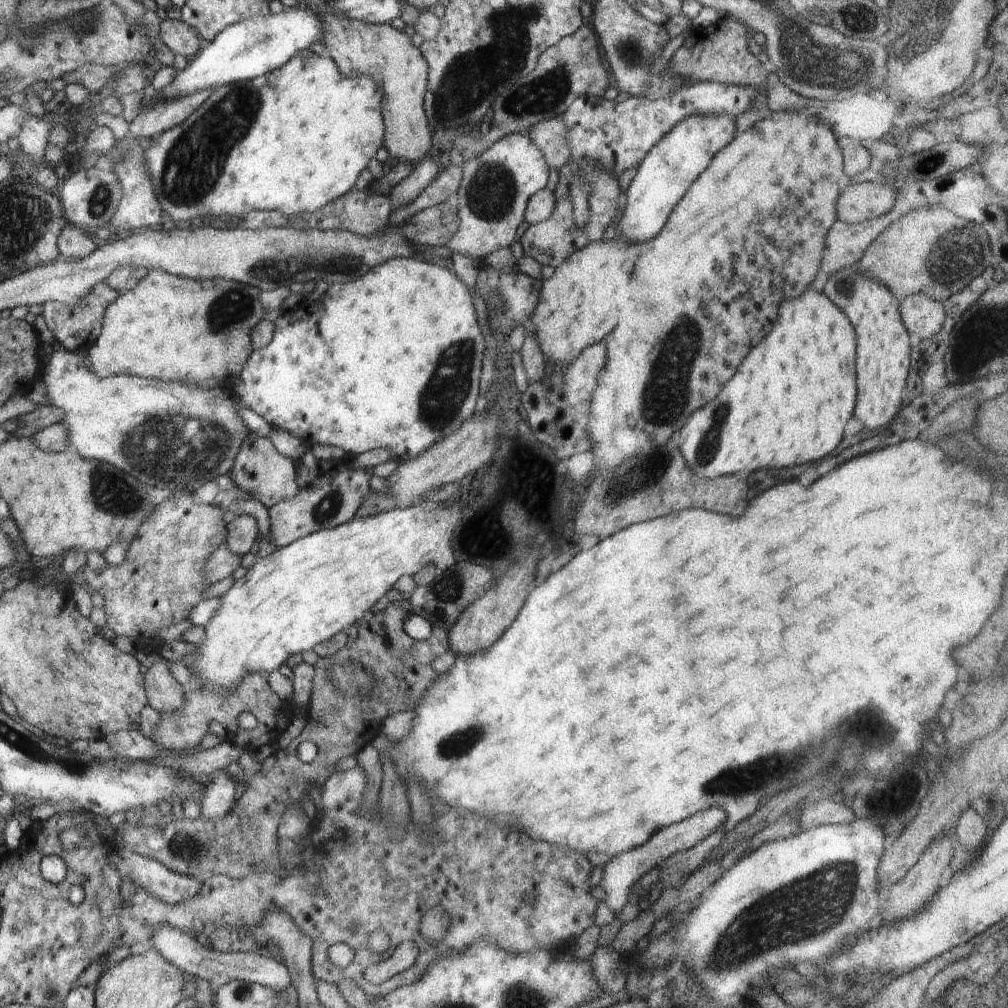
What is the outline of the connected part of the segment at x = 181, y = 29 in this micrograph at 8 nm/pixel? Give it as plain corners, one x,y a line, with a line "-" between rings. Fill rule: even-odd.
167,17
161,20
160,28
161,39
175,55
181,54
190,60
203,47
197,30
182,20

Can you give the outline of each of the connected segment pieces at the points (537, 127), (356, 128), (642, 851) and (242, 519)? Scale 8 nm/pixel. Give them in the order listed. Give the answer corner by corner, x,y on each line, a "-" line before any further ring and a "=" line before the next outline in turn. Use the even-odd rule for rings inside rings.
556,117
537,122
526,135
542,151
549,168
559,170
571,156
568,132
567,122
=
315,54
294,55
284,66
254,78
254,80
238,81
220,85
214,89
210,96
178,126
154,135
150,139
150,146
143,148
141,158
149,180
153,186
161,210
170,218
177,220
194,220
200,216
242,216
250,212
250,208
266,209
283,212
285,215
294,213
313,213
335,198
340,198
350,189
354,188
360,172
366,169
368,162
374,158
378,148
382,146
384,124
380,116
380,98
382,98
379,84
370,76
342,76
336,64
330,57
324,58
=
718,807
698,811
679,823
674,823
657,830
656,834
653,834
644,844
614,855
610,862
605,865
603,880
600,884
608,893
608,896
602,902
607,903
609,908
618,914
628,902
631,886
640,877
658,867
671,854
678,851
687,851
701,840
704,840
704,838
714,832
724,822
725,818
725,812
=
238,515
227,524
224,546
241,557
250,552
252,544
261,538
257,520
252,515

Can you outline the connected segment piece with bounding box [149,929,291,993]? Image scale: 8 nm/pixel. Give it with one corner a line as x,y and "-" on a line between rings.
155,929
149,939
152,948
156,947
174,966
186,974
193,974
197,979
209,982
216,993
228,981
244,981
248,984
272,987
284,991
291,984
291,972
284,964
262,954
244,951
220,952
210,948
204,940
176,929

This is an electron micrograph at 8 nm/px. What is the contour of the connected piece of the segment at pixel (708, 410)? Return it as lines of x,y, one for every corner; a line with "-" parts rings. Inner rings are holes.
808,289
804,291
804,296
796,300
784,299
779,304
779,314
776,324
762,341
753,346
743,361
738,365
738,370
732,378
725,382
722,390
710,402
707,402
702,408
693,412
686,424
676,433
675,439
678,442
680,452
685,458
688,468
693,474
701,477
714,479
720,474
736,474
742,470
760,470
760,468
788,468
788,466
796,466
796,464
808,464
808,462
816,462
824,456
828,456
842,440
842,432
846,422
852,418
854,414
854,406
856,406
856,358
854,358
854,346
856,346
856,332
854,326
850,324
848,316
830,302
828,296
824,296
822,292
816,289
-
714,432
718,432
718,454
714,458

